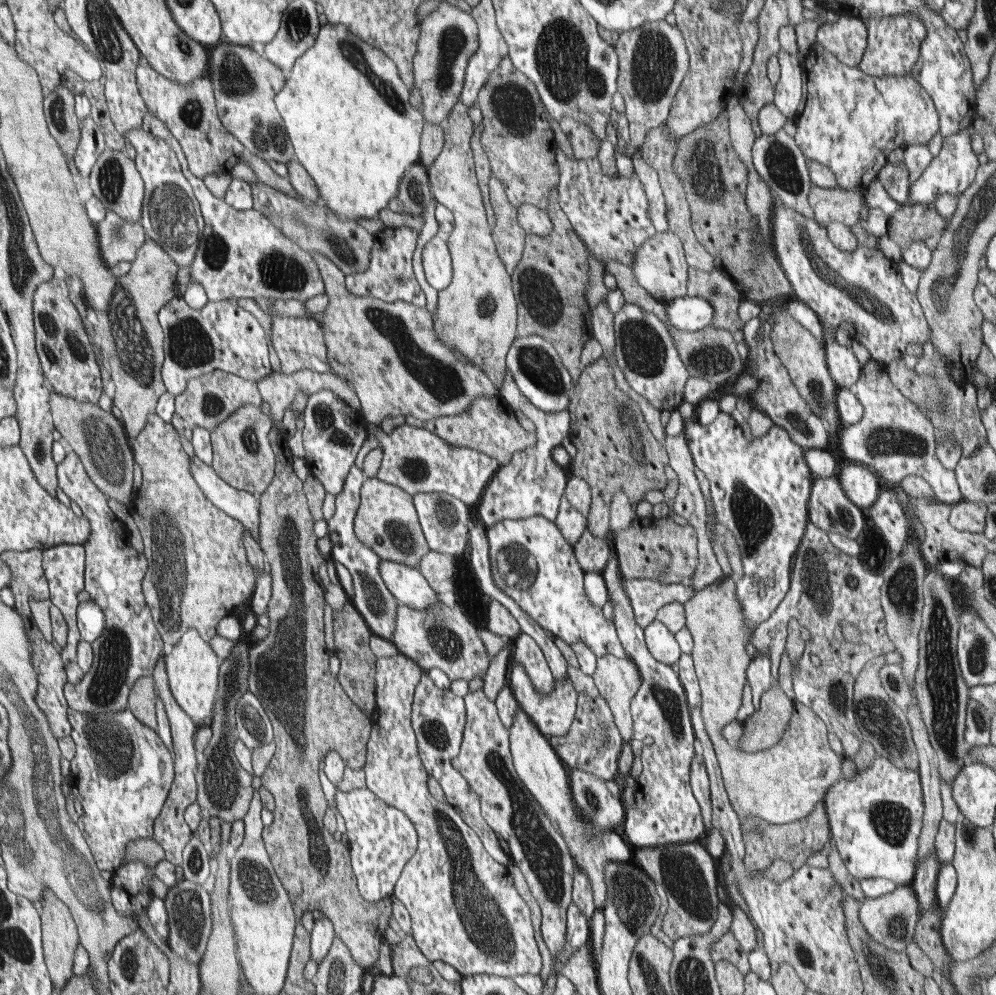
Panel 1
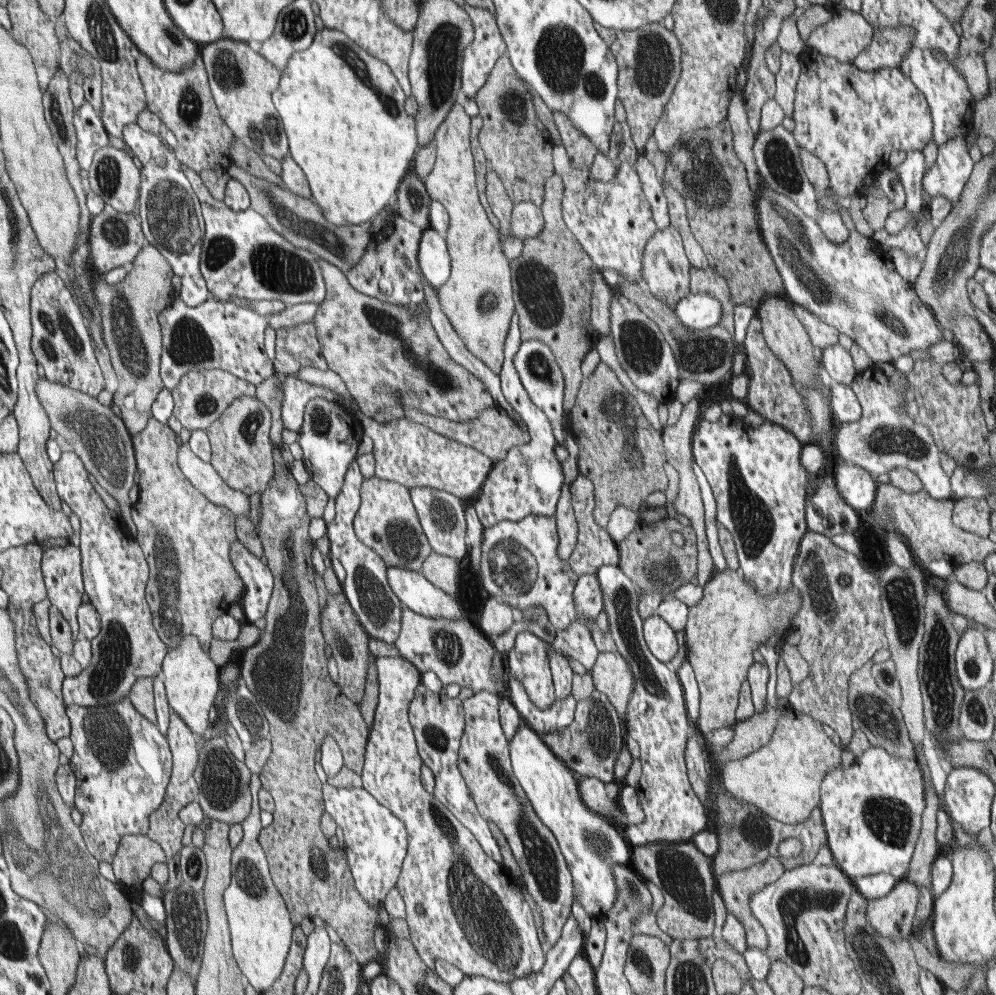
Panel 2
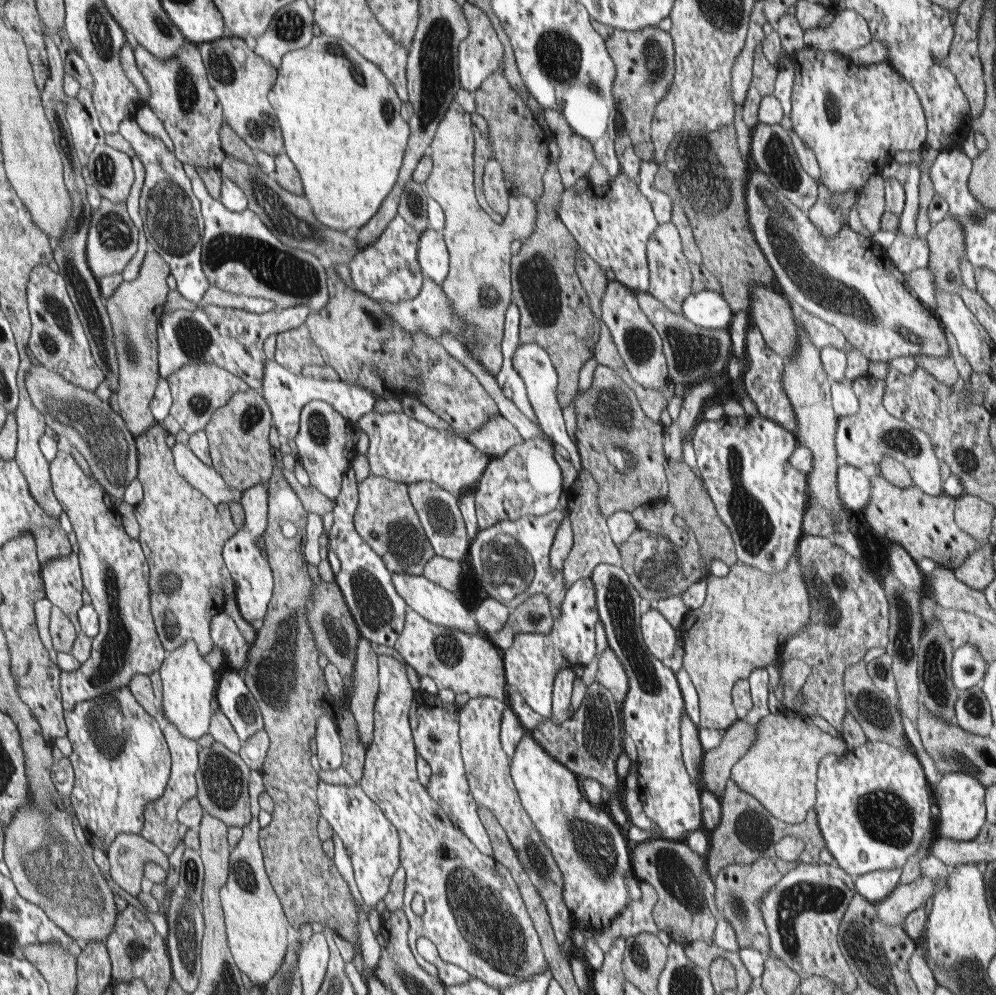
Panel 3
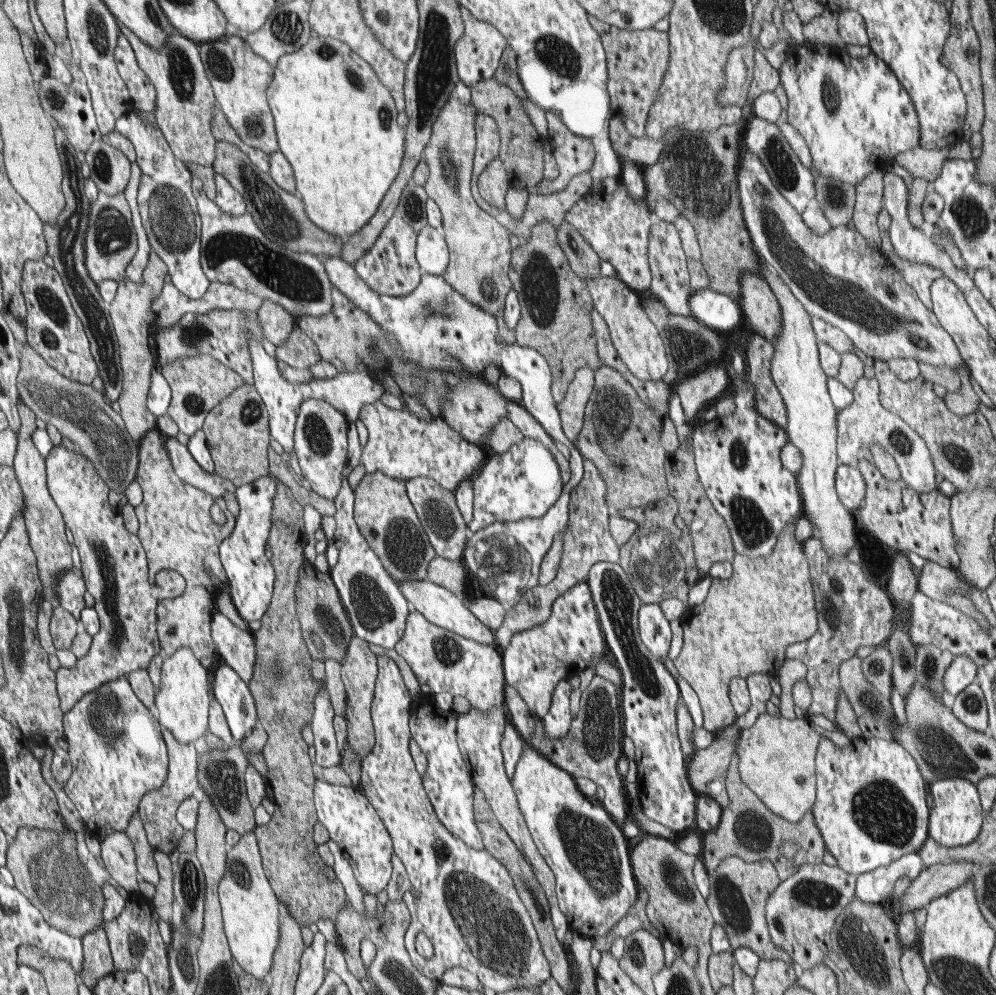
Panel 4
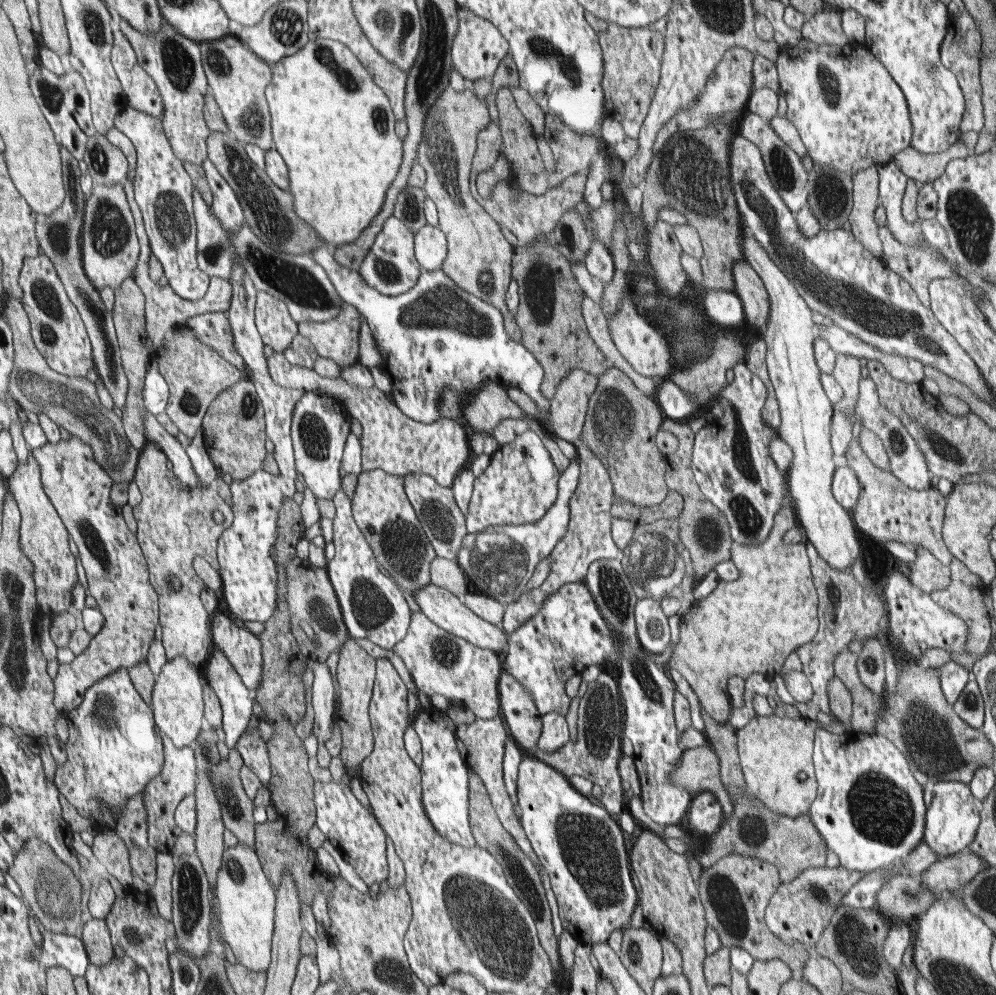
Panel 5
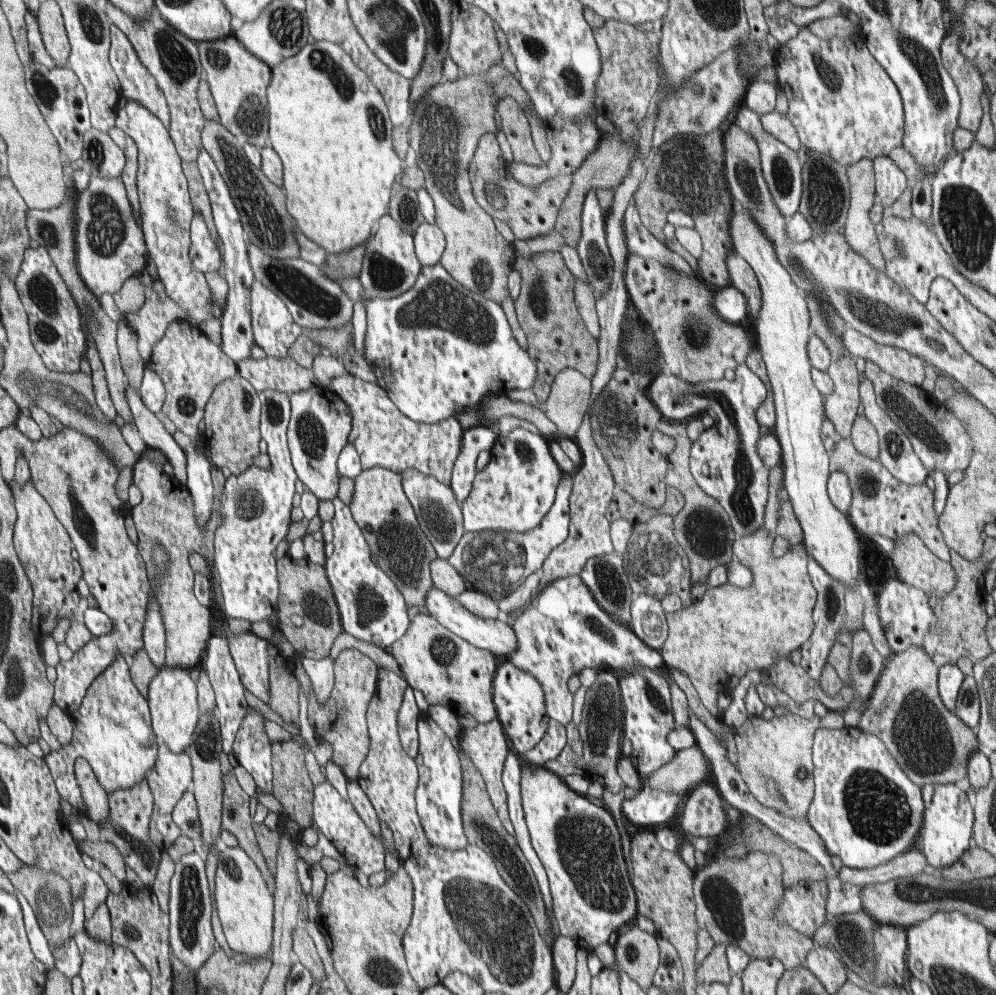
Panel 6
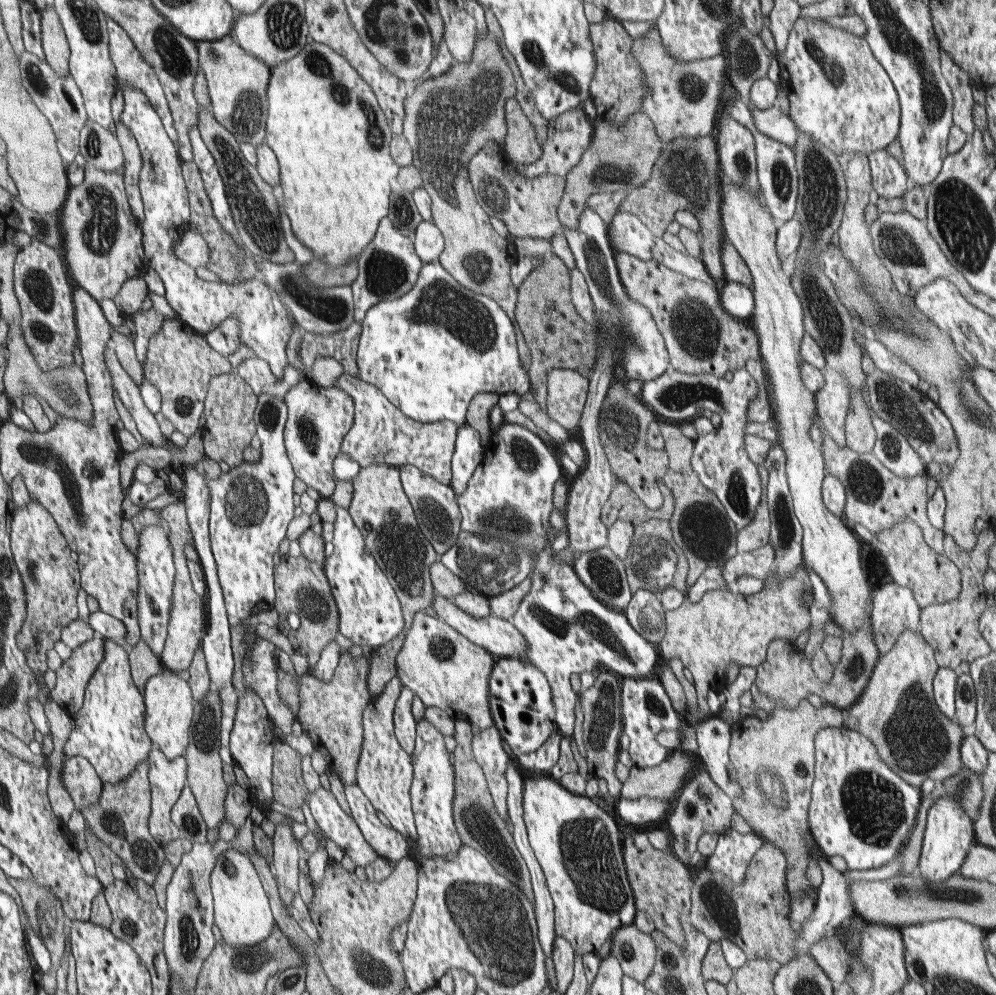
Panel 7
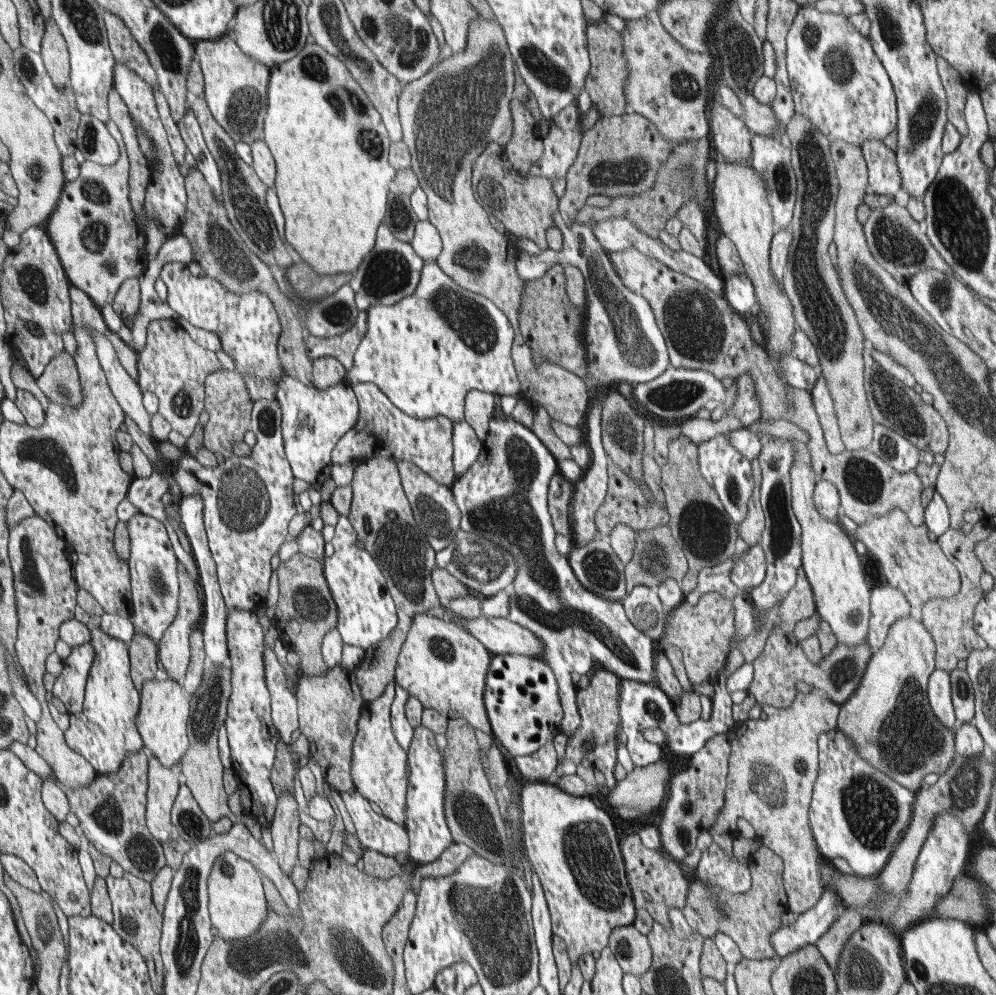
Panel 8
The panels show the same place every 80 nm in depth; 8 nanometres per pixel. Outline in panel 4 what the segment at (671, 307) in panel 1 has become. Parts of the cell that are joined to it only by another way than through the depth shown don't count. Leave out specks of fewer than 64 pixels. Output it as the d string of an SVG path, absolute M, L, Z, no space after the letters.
M714 289L692 292L689 307L694 319L717 332L730 330L744 321L741 305Z

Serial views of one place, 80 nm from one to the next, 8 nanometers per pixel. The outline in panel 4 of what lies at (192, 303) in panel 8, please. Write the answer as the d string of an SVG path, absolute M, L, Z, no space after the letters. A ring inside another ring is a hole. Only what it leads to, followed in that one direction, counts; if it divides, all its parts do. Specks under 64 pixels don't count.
M134 110L118 118L115 132L130 139L135 148L136 161L143 172L137 203L152 251L166 263L171 283L186 298L196 300L202 297L210 279L203 273L201 220L191 189L191 172L186 163L175 155L163 131L159 127L146 126ZM267 298L263 299L257 316L263 326L264 337L276 346L283 345L283 342L287 341L298 325L294 323L294 317L286 307Z

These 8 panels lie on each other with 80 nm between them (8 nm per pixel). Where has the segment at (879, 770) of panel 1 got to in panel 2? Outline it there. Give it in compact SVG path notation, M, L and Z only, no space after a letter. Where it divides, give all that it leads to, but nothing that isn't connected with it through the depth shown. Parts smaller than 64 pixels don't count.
M871 746L856 758L852 766L835 766L829 770L820 787L821 808L827 832L827 845L838 866L848 878L875 874L891 874L898 882L907 876L910 861L920 836L921 822L926 808L924 779L916 759L895 756L879 746Z

